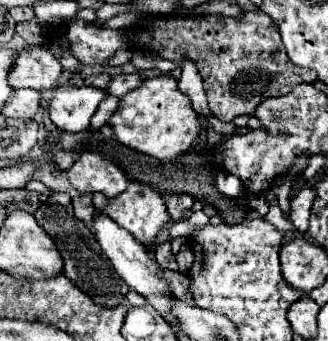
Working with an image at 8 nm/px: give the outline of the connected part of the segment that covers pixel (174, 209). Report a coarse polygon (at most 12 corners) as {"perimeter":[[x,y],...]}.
{"perimeter":[[172,195],[166,201],[168,215],[180,221],[194,205],[192,195]]}

